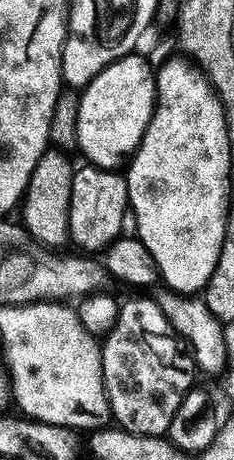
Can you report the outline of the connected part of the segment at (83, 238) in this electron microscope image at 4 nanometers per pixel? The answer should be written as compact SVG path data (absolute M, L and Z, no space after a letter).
M83 164L71 176L71 199L69 200L69 238L80 246L80 251L102 251L112 240L124 233L123 221L129 218L127 179L115 170L102 170L99 166Z

